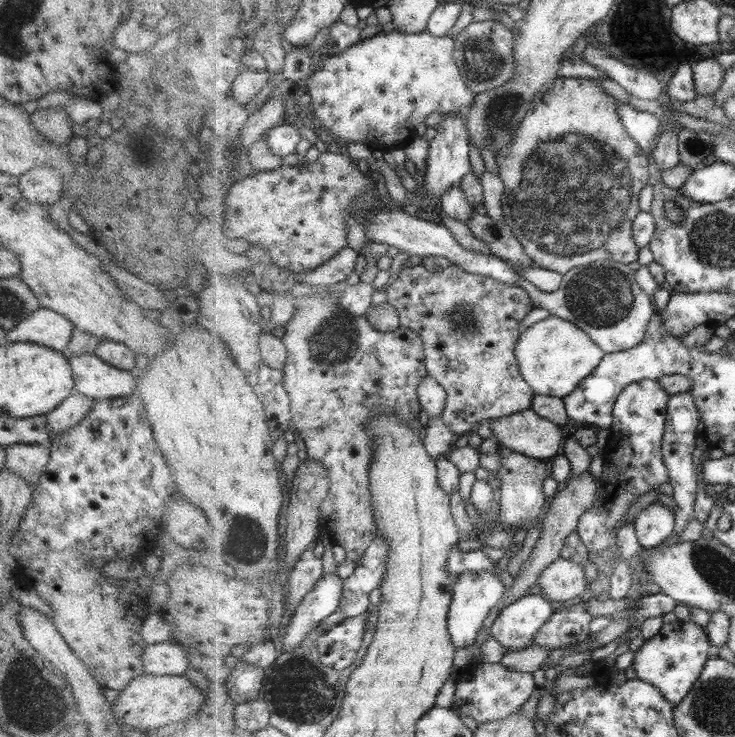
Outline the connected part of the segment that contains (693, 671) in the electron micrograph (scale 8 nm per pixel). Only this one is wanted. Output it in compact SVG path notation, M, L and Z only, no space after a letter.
M667 622L661 633L645 640L644 644L635 652L634 670L637 678L654 684L663 692L675 706L683 703L699 680L706 662L710 659L710 651L713 648L709 632L706 627L699 626L695 622Z

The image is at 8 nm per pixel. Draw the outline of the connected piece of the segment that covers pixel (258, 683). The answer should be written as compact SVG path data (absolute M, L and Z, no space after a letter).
M236 656L233 659L232 674L227 680L233 682L233 690L229 688L229 696L236 704L241 704L261 696L265 675L261 667L247 663Z

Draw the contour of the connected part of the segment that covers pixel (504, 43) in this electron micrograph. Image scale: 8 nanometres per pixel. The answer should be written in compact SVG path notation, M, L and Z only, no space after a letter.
M496 20L472 22L455 37L455 58L463 78L476 94L503 86L515 72L515 35Z

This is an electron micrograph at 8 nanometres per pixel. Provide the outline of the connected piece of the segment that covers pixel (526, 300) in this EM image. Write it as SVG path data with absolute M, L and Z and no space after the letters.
M453 263L440 271L435 271L432 268L427 270L427 268L421 264L413 267L403 267L385 287L385 291L389 296L388 302L398 310L401 326L414 330L414 332L417 332L423 338L426 349L426 368L428 369L428 374L445 388L448 395L447 407L441 418L453 432L457 435L469 434L476 426L483 422L489 422L491 419L497 420L499 418L505 418L532 409L532 404L536 396L535 389L524 380L516 356L516 347L523 334L521 322L523 322L523 318L534 308L534 302L530 294L523 287L505 284L505 282L495 280L495 278L491 278L491 276L471 274L471 272L467 272L466 269Z

